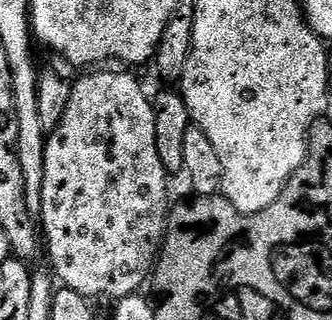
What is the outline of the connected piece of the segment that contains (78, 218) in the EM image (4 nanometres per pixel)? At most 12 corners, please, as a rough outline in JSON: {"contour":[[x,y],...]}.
{"contour":[[132,71],[72,81],[40,231],[116,302],[161,251],[170,177]]}

